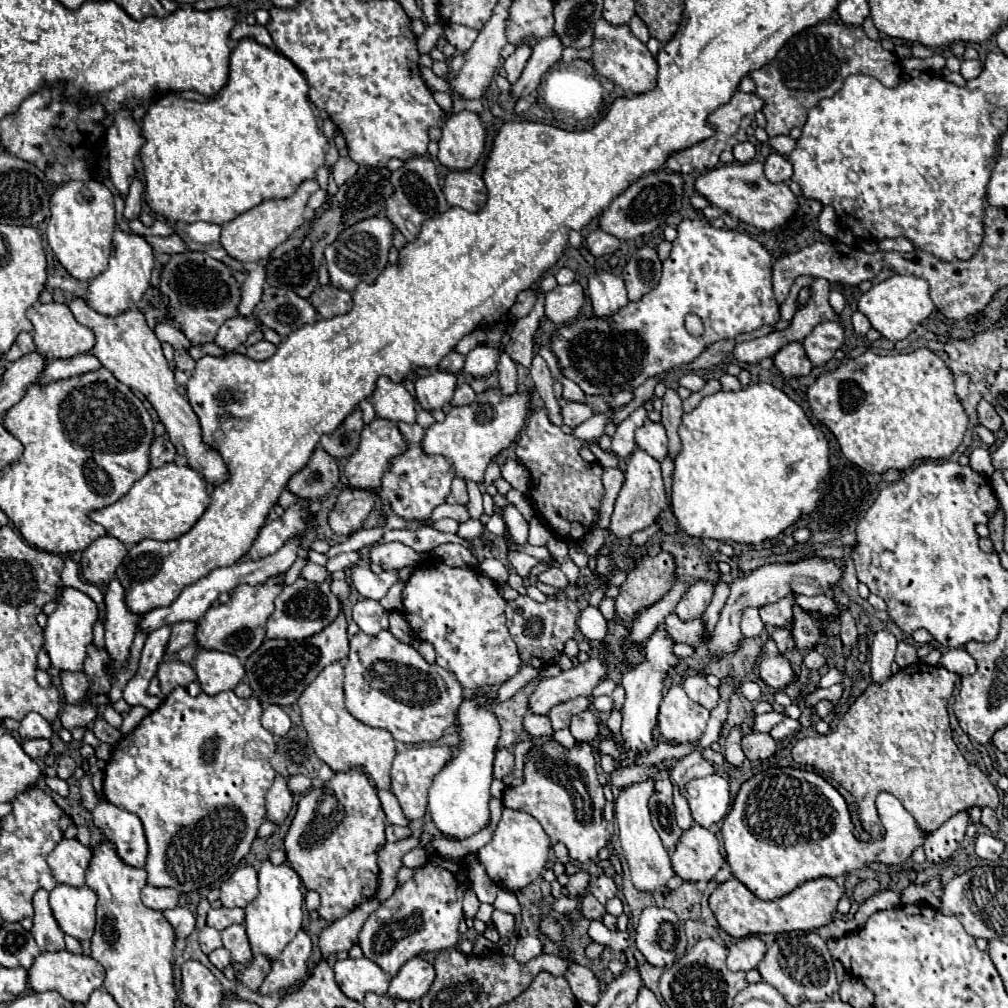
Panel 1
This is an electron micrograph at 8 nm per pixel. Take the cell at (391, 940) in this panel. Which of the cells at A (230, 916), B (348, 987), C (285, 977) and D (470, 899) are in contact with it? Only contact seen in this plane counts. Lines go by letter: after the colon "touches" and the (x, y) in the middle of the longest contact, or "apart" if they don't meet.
A: apart
B: touches (377, 965)
C: apart
D: touches (462, 903)

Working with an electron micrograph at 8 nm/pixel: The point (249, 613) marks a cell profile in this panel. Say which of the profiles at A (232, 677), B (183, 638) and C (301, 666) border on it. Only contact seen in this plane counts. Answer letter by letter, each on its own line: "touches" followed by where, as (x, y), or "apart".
A: touches (223, 652)
B: touches (196, 631)
C: touches (255, 651)

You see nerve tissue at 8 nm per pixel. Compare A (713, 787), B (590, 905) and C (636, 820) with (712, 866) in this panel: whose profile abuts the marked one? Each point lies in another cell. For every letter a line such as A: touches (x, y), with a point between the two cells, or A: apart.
A: touches (701, 825)
B: apart
C: touches (671, 864)

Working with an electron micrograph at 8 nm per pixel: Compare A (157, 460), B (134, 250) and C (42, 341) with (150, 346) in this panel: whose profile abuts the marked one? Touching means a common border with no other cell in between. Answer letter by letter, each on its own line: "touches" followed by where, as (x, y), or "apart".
A: touches (173, 444)
B: touches (107, 314)
C: touches (82, 324)

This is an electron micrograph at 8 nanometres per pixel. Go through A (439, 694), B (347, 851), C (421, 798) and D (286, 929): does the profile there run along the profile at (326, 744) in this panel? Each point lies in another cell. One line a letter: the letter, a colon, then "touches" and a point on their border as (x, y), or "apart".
A: touches (355, 716)
B: touches (363, 772)
C: touches (390, 770)
D: apart

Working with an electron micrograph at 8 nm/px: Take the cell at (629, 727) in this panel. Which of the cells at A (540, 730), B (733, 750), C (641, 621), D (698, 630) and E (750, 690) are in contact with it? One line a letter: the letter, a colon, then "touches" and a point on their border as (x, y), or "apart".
A: apart
B: apart
C: touches (651, 634)
D: touches (669, 633)
E: apart

